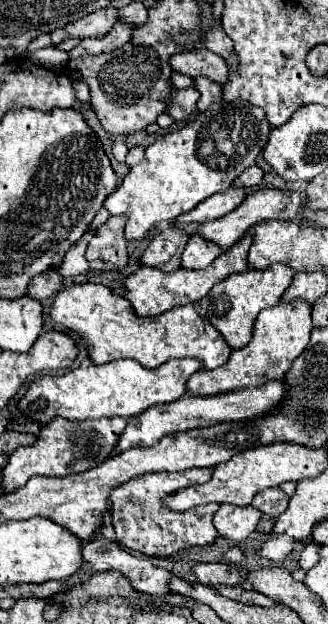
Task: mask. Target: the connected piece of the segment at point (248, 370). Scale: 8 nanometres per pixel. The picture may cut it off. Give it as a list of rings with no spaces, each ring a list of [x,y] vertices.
[[[296,300],[292,304],[280,302],[272,308],[262,310],[256,318],[252,340],[244,348],[234,350],[224,366],[216,370],[194,372],[186,382],[186,392],[192,396],[216,396],[244,386],[264,386],[264,382],[270,382],[272,378],[284,378],[294,358],[306,348],[310,340],[312,332],[310,310],[312,308],[304,300],[302,302]]]

